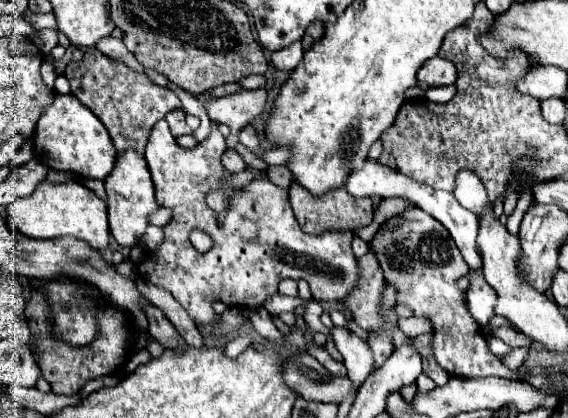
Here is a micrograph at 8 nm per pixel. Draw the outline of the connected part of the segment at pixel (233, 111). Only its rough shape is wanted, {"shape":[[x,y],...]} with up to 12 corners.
{"shape":[[238,90],[206,104],[212,120],[238,132],[264,114],[266,90]]}

